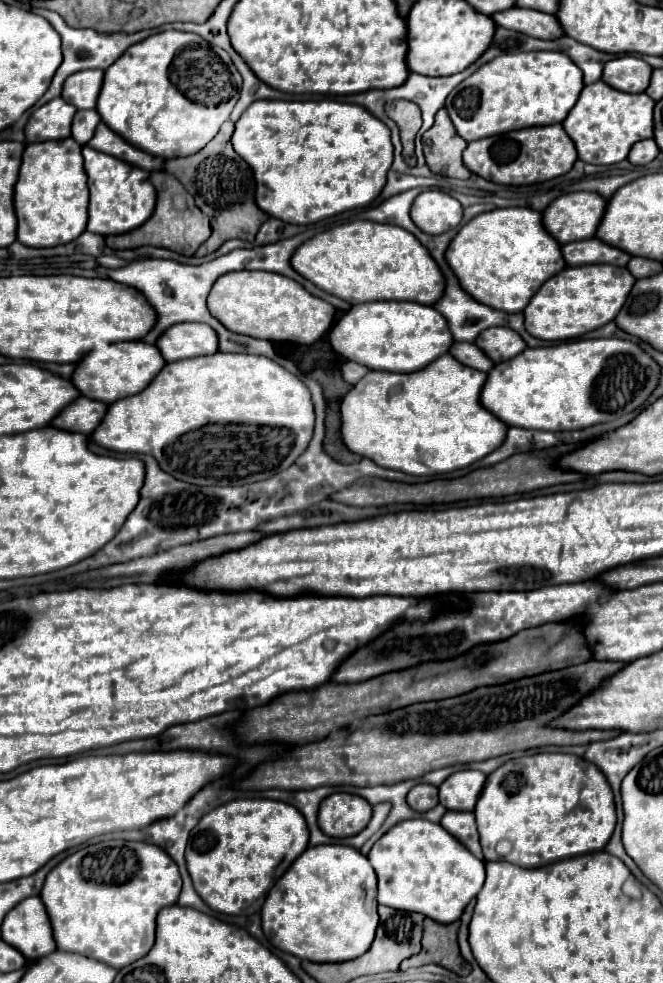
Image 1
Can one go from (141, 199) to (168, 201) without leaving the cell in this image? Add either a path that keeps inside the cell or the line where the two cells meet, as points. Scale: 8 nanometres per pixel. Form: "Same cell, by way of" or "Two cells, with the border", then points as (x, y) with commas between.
Two cells, with the border (104, 237), (132, 232), (151, 218), (156, 206), (156, 190), (153, 184), (151, 184), (150, 173)

